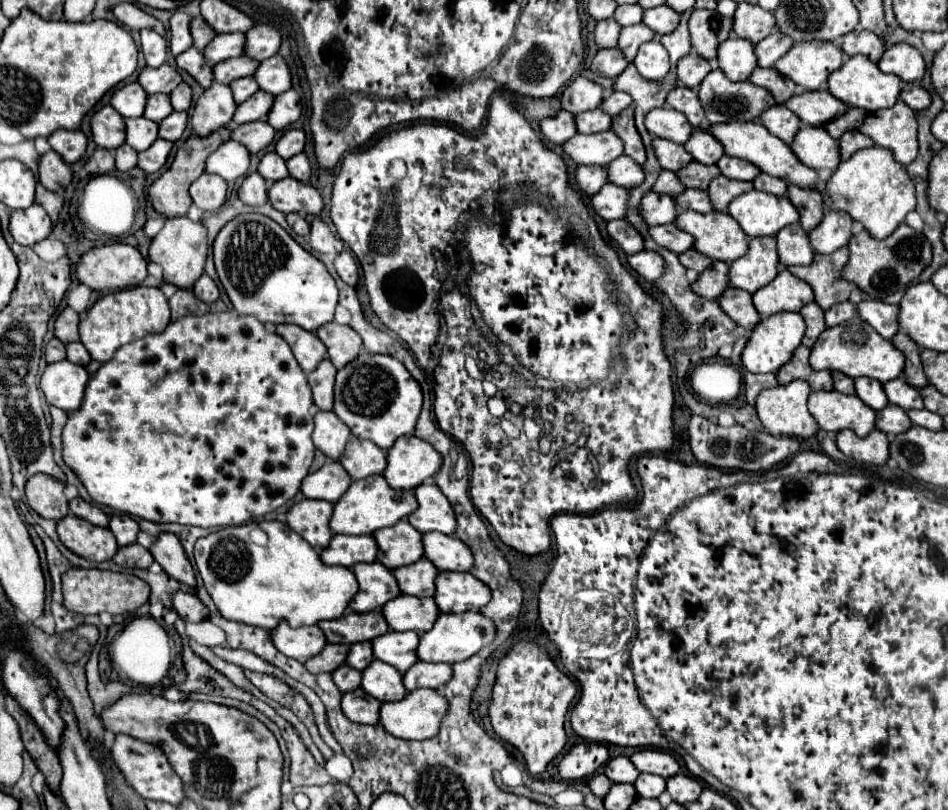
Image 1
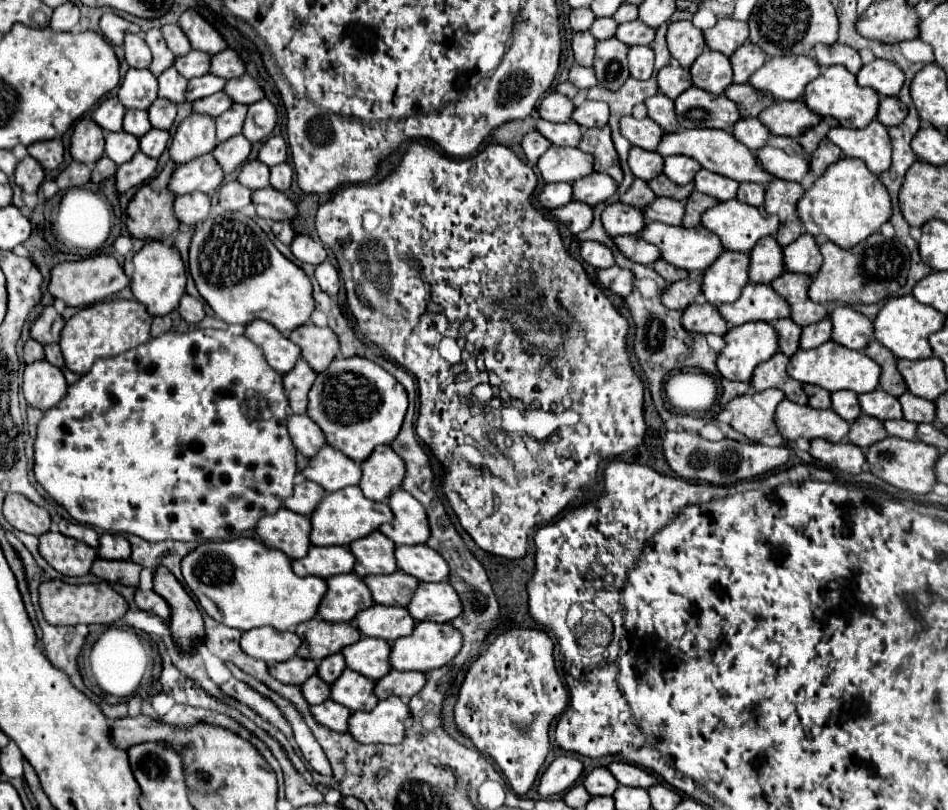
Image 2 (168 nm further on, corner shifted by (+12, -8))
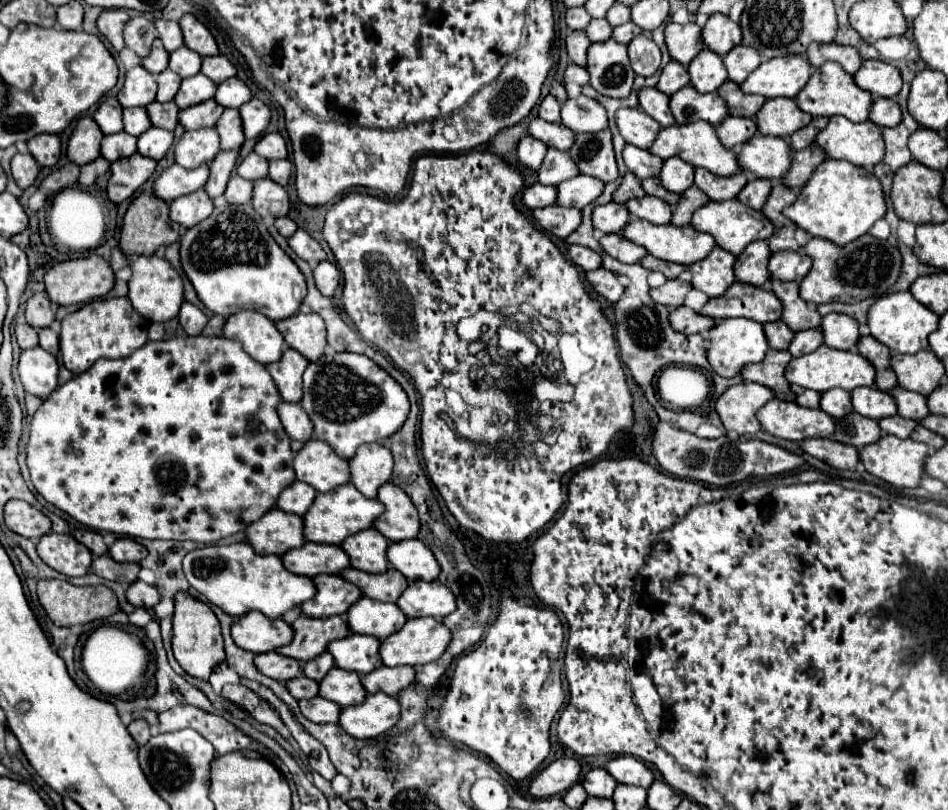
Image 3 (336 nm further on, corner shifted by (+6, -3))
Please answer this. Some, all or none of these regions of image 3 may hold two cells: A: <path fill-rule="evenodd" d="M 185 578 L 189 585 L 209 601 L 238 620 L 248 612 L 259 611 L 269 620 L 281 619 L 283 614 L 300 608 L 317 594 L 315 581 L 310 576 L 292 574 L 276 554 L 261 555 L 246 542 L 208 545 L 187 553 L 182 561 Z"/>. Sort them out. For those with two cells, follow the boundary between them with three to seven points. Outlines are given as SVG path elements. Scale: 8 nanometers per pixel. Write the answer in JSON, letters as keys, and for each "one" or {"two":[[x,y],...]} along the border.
{"A":"one"}

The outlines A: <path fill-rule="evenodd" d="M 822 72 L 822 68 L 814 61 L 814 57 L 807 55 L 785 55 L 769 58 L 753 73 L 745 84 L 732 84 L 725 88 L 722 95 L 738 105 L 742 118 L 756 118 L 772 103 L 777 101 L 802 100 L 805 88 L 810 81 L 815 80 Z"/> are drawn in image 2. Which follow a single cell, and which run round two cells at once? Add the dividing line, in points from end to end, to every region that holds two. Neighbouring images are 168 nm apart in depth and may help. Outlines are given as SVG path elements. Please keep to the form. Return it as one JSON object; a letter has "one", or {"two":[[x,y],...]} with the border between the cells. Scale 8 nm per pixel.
{"A":{"two":[[746,83],[761,92],[771,94],[776,99]]}}

